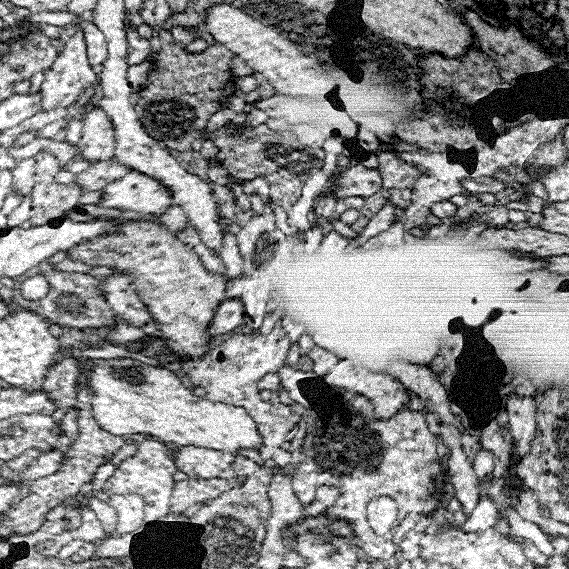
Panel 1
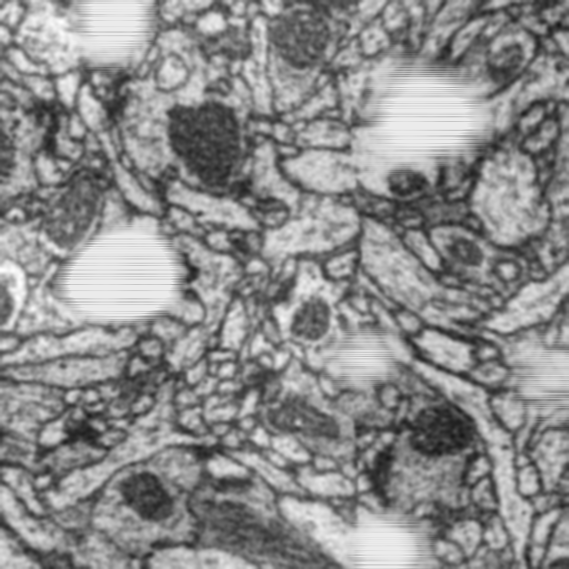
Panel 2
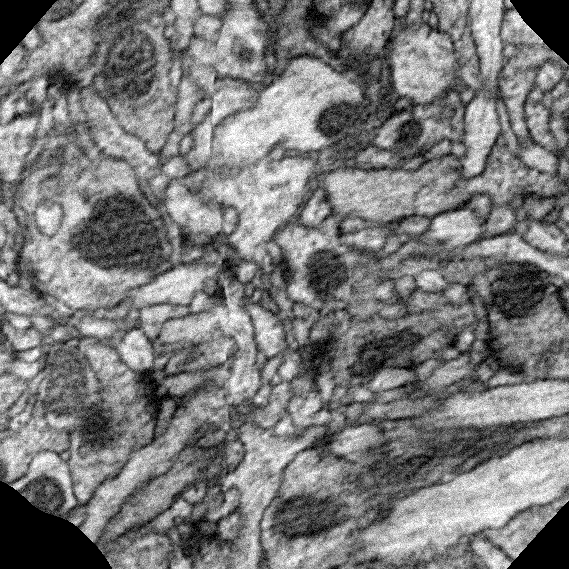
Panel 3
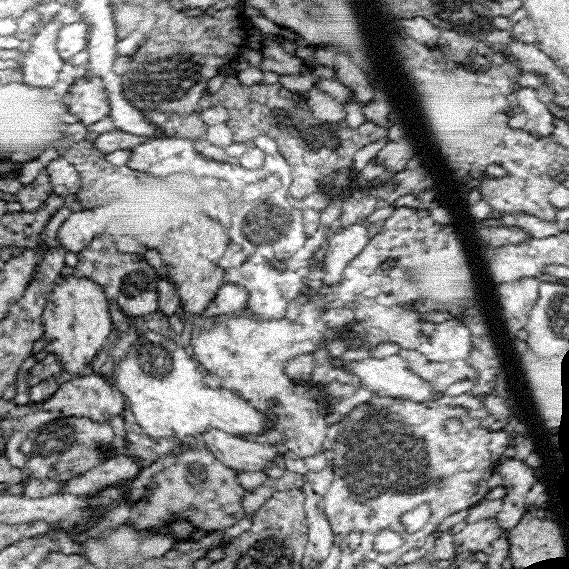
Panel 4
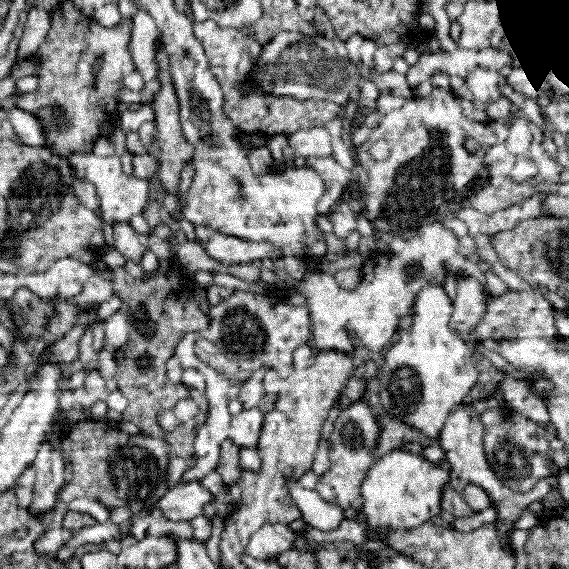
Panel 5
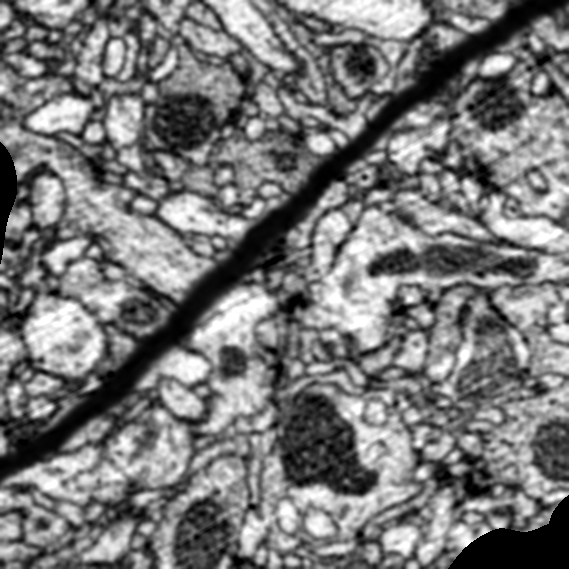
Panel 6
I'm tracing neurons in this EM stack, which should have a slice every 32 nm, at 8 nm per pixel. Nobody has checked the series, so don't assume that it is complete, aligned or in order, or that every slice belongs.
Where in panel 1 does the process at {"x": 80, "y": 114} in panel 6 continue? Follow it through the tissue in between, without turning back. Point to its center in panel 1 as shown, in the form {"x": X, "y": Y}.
{"x": 8, "y": 114}

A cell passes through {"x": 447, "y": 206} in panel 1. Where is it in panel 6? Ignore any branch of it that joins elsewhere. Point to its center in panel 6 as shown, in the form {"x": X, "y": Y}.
{"x": 430, "y": 187}

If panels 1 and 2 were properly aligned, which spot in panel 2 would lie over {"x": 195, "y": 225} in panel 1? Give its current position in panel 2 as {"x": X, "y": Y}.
{"x": 390, "y": 315}

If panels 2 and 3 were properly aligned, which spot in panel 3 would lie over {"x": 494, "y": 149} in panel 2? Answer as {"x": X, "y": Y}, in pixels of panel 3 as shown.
{"x": 390, "y": 42}

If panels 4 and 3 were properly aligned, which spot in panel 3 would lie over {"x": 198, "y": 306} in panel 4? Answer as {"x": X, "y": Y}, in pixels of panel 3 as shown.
{"x": 334, "y": 181}

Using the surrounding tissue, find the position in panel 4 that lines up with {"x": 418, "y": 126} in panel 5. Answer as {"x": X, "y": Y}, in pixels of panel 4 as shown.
{"x": 460, "y": 466}

